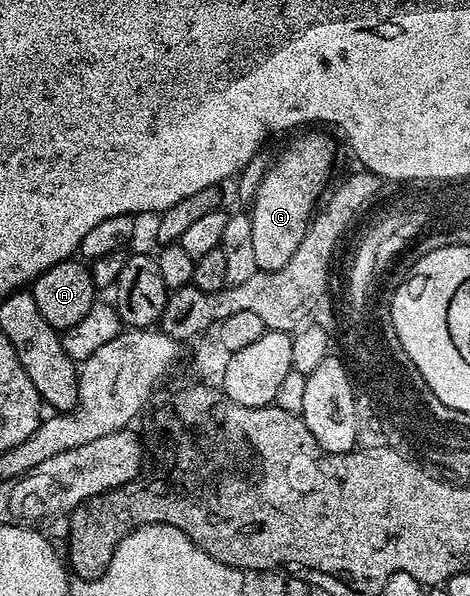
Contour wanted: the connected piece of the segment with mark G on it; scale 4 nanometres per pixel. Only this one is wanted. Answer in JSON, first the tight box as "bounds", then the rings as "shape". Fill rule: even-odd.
{"bounds":[251,131,337,272],"shape":[[[305,131],[265,170],[257,196],[251,202],[251,232],[255,246],[255,263],[260,272],[275,271],[295,255],[295,247],[303,243],[303,235],[322,200],[321,192],[333,173],[333,156],[337,149],[325,133]]]}

